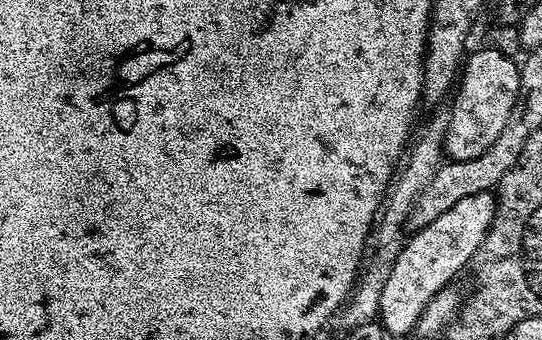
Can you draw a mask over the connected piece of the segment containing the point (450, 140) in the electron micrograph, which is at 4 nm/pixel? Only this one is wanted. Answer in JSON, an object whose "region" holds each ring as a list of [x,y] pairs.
{"region":[[[493,48],[478,50],[472,54],[465,59],[461,67],[460,77],[448,106],[450,119],[442,149],[445,157],[451,162],[476,160],[476,156],[488,152],[488,148],[496,144],[496,136],[504,132],[504,124],[518,99],[520,66],[515,59],[504,56]]]}

